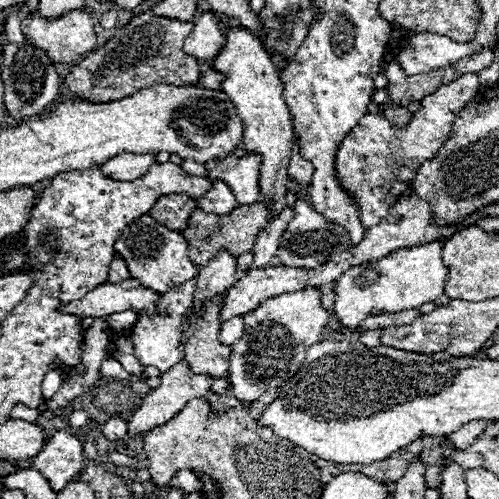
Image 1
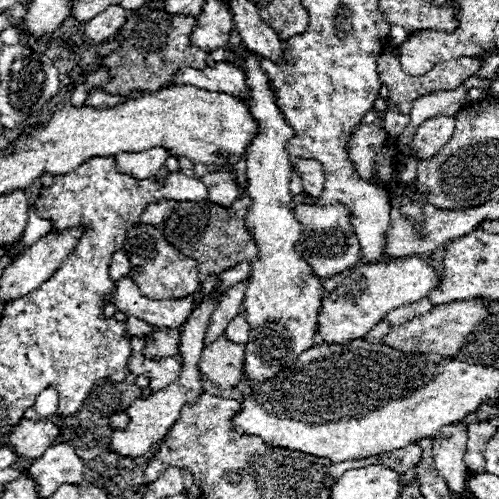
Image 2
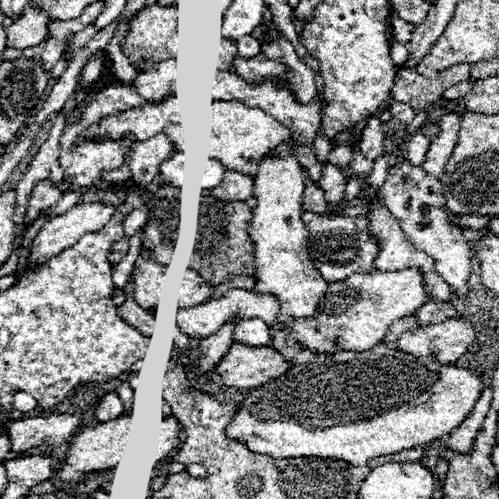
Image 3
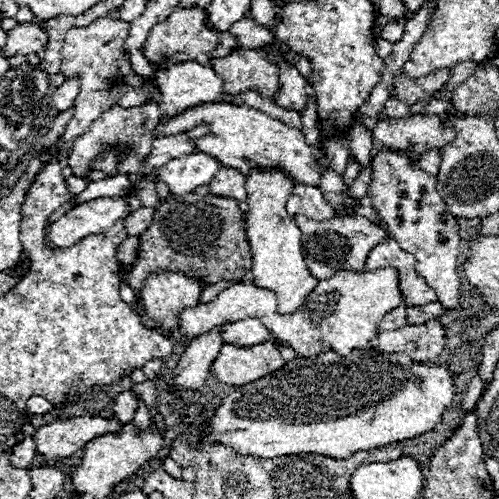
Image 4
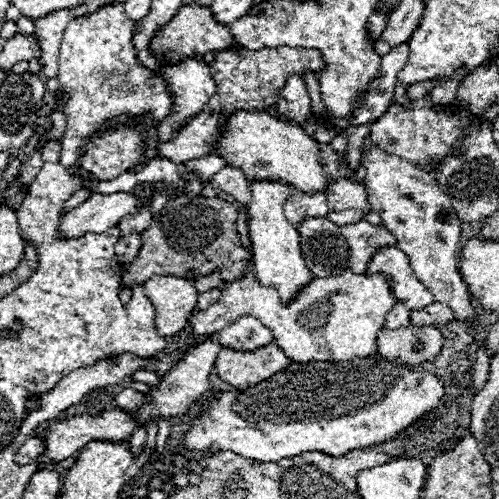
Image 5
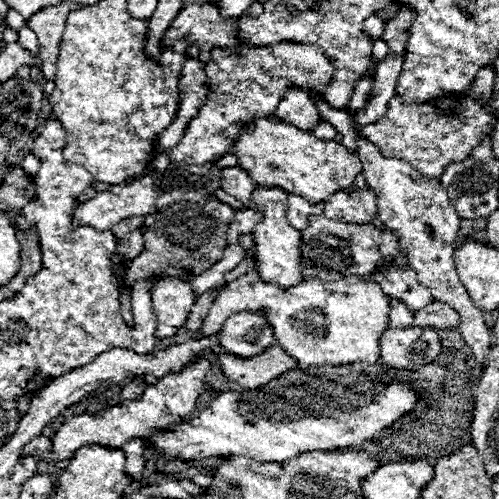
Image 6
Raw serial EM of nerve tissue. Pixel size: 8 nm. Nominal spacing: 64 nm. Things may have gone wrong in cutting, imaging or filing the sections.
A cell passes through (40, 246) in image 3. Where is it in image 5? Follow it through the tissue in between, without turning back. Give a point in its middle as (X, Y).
(102, 212)

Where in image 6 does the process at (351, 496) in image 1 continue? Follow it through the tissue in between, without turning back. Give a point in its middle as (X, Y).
(396, 487)

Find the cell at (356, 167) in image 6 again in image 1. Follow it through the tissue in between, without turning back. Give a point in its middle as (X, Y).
(197, 124)

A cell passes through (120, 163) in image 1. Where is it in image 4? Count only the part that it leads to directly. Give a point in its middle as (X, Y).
(179, 145)

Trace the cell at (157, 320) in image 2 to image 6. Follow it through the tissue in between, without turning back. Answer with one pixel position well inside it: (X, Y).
(322, 322)

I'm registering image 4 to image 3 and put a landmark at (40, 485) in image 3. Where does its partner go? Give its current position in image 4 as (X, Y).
(62, 490)

